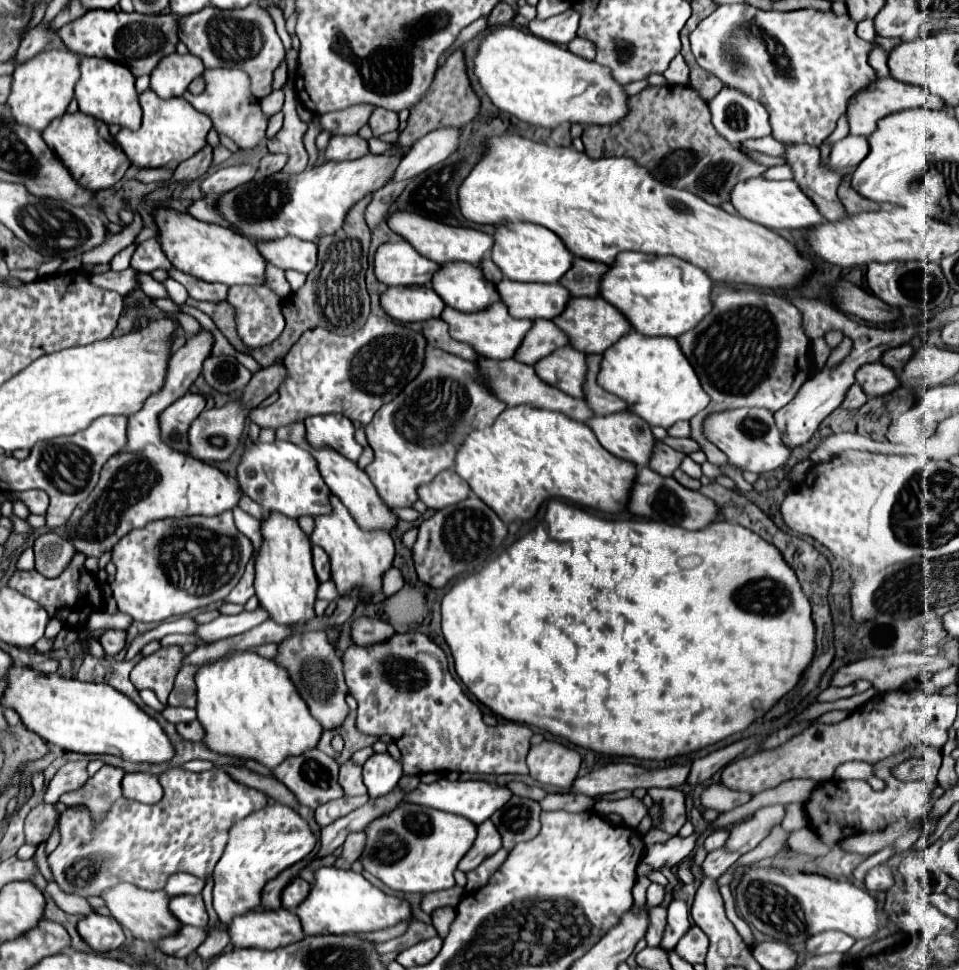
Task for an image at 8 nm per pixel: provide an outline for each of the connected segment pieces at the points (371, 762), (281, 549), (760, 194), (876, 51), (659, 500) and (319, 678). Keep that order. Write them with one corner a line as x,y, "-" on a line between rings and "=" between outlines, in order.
387,752
385,754
373,754
363,764
363,782
369,790
371,798
379,798
389,794
397,782
401,780
401,762
393,760
=
269,512
261,520
261,548
255,554
255,596
259,604
279,624
295,626
315,616
313,604
317,596
319,580
315,578
311,562
311,540
299,528
297,520
283,516
281,512
=
751,178
745,182
737,182
731,190
731,204
735,206
739,216
773,230
783,230
783,228
803,230
803,228
813,228
813,226
823,224
823,216
819,216
819,210
803,194
803,190
799,190
795,180
773,182
765,178
=
877,44
873,46
873,50
869,52
869,64
877,70
877,76
889,76
889,68
887,68
887,52
883,48
879,48
=
641,468
635,478
635,486
631,490
631,500
629,500
629,510
635,516
655,520
655,522
665,522
673,526
681,526
687,530
699,530
709,526
711,522
721,516
717,510
717,504
711,498
705,498
701,492
689,490
681,486
675,478
665,478
661,474
655,474
651,468
=
313,630
307,634
297,634
297,638
287,638
277,646
275,662
287,670
289,680
295,684
299,696
309,706
311,716
325,728
325,730
337,730
343,726
349,706
345,702
345,696
349,692
345,678
343,678
343,662
337,654
337,648
327,640
325,632

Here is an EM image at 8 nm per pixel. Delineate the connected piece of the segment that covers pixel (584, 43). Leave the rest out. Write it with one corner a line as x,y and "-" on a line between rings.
573,38
569,44
567,44
567,48
573,52
573,54
577,54
577,56
581,56
581,58
585,58
585,60
593,60
593,54
595,54
595,44
591,42
591,40
587,40
587,38

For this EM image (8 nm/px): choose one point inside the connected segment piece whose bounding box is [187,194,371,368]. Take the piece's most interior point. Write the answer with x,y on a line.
334,297

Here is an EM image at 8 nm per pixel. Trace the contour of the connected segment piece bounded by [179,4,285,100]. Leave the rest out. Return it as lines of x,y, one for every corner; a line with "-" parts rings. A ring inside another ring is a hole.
249,4
247,8
219,10
207,6
195,14
183,16
179,20
179,40
189,48
191,54
199,56
205,68
241,68
251,78
251,92
255,98
265,98
273,88
273,72
285,58
285,48
275,32
275,22
267,10
259,4
-
265,30
265,44
263,44

